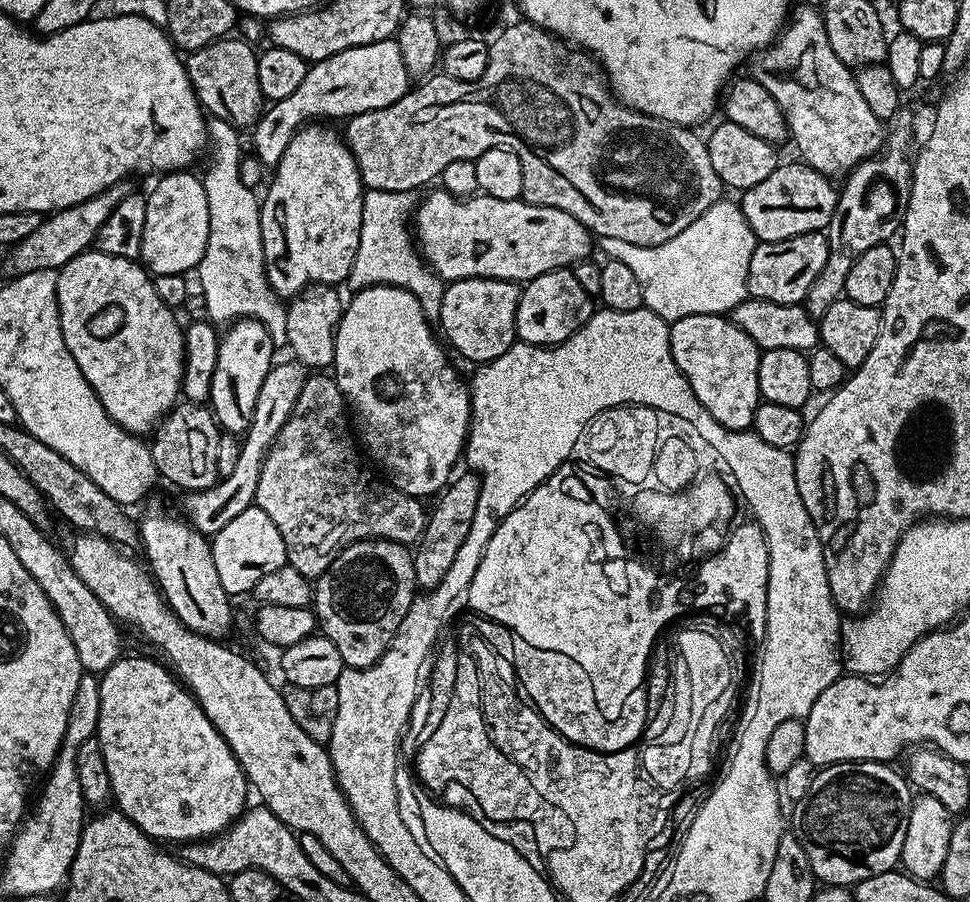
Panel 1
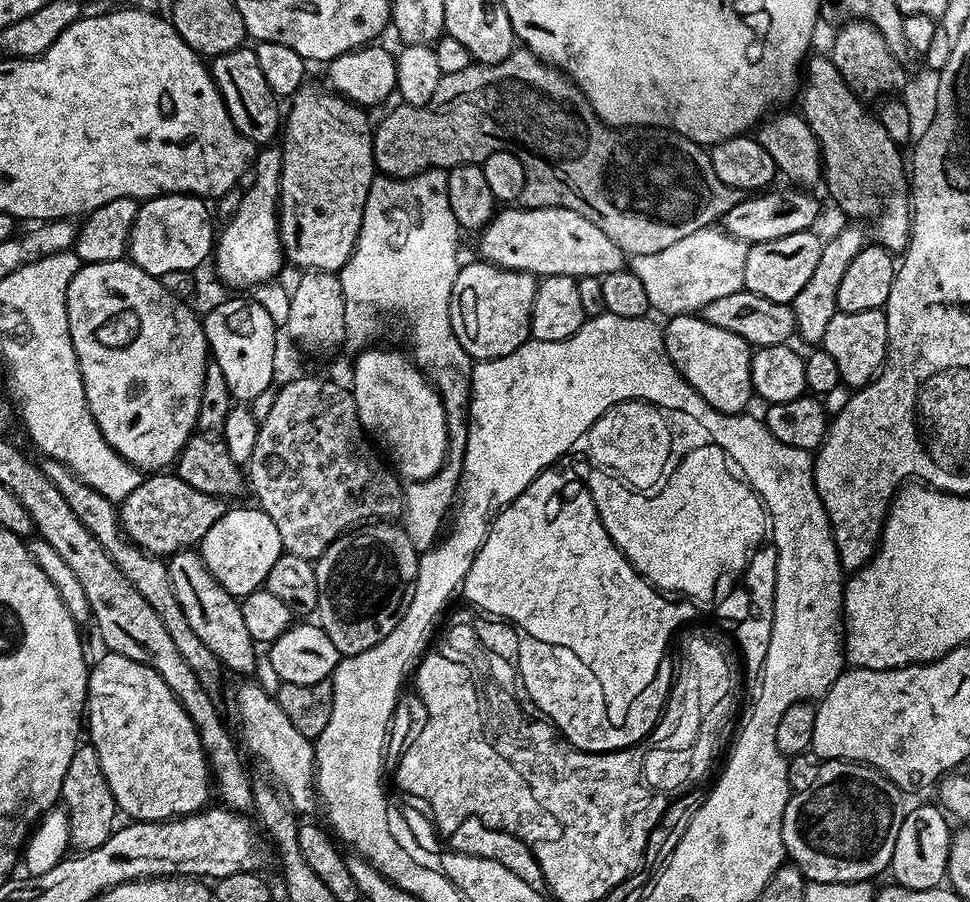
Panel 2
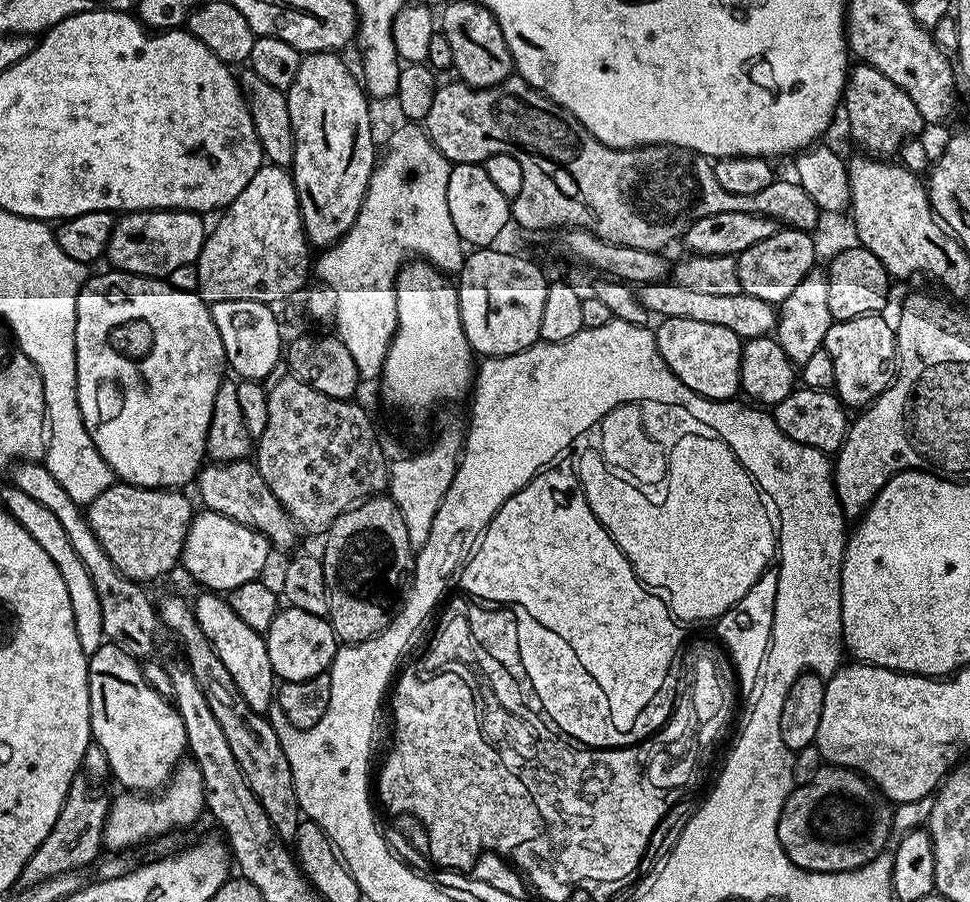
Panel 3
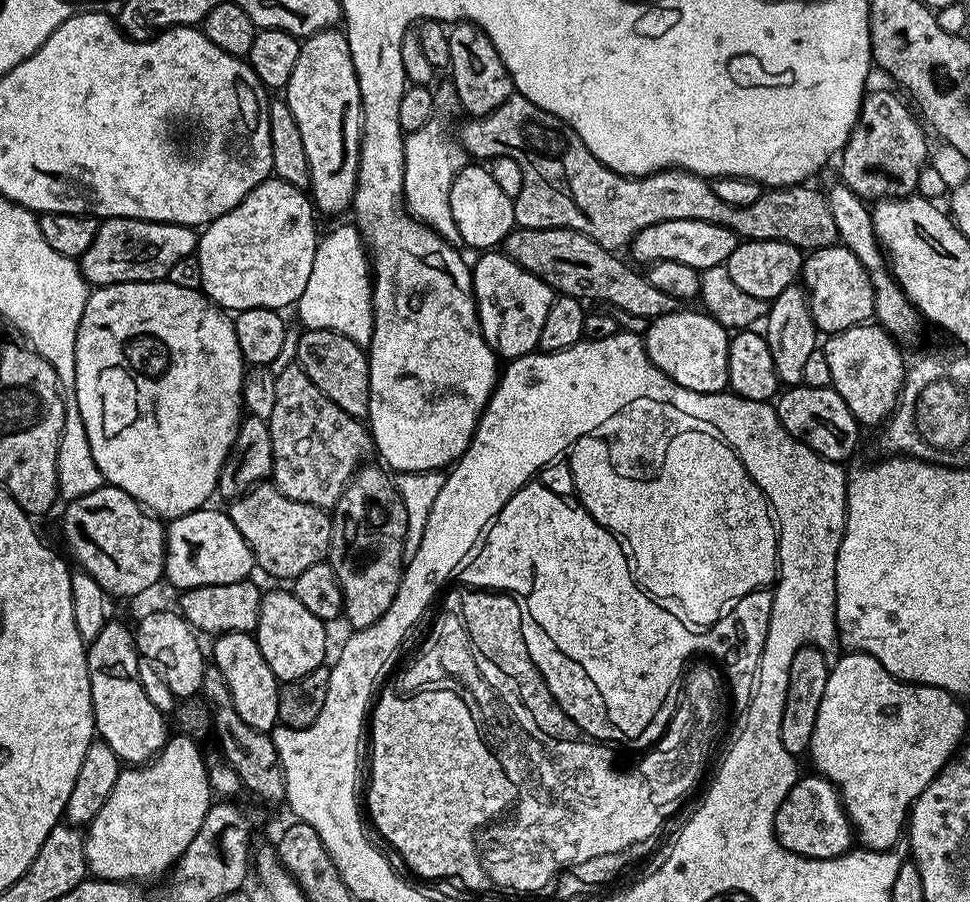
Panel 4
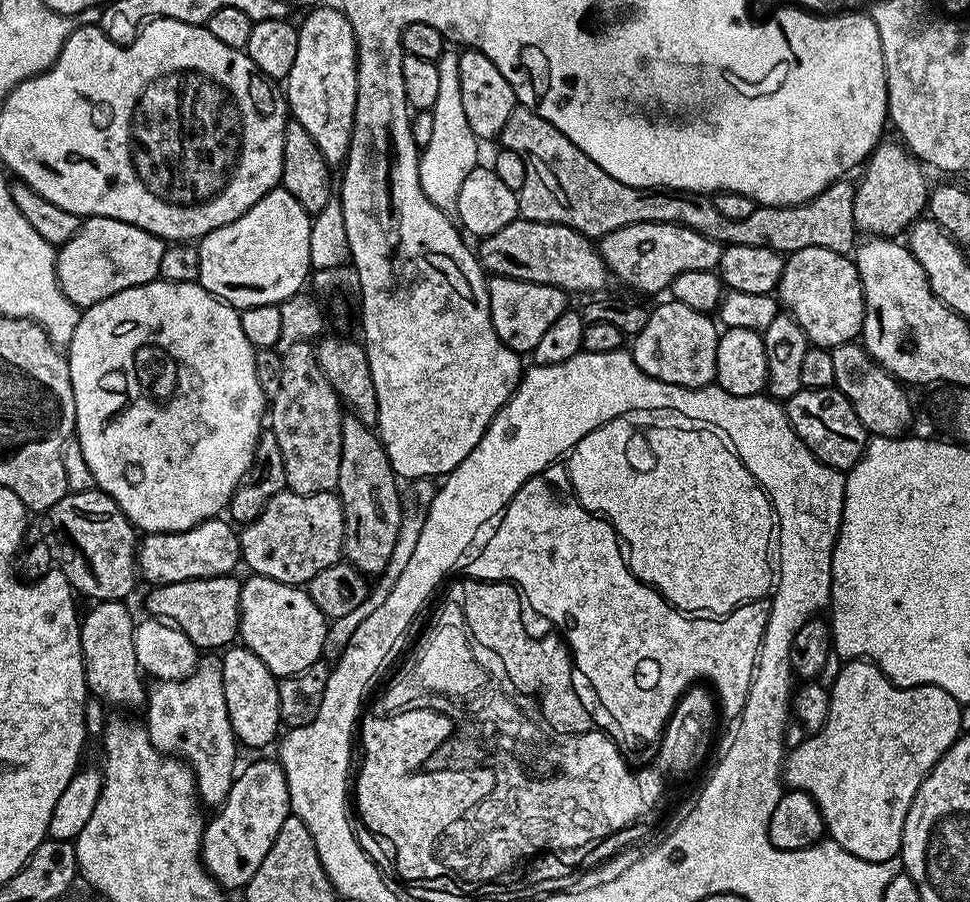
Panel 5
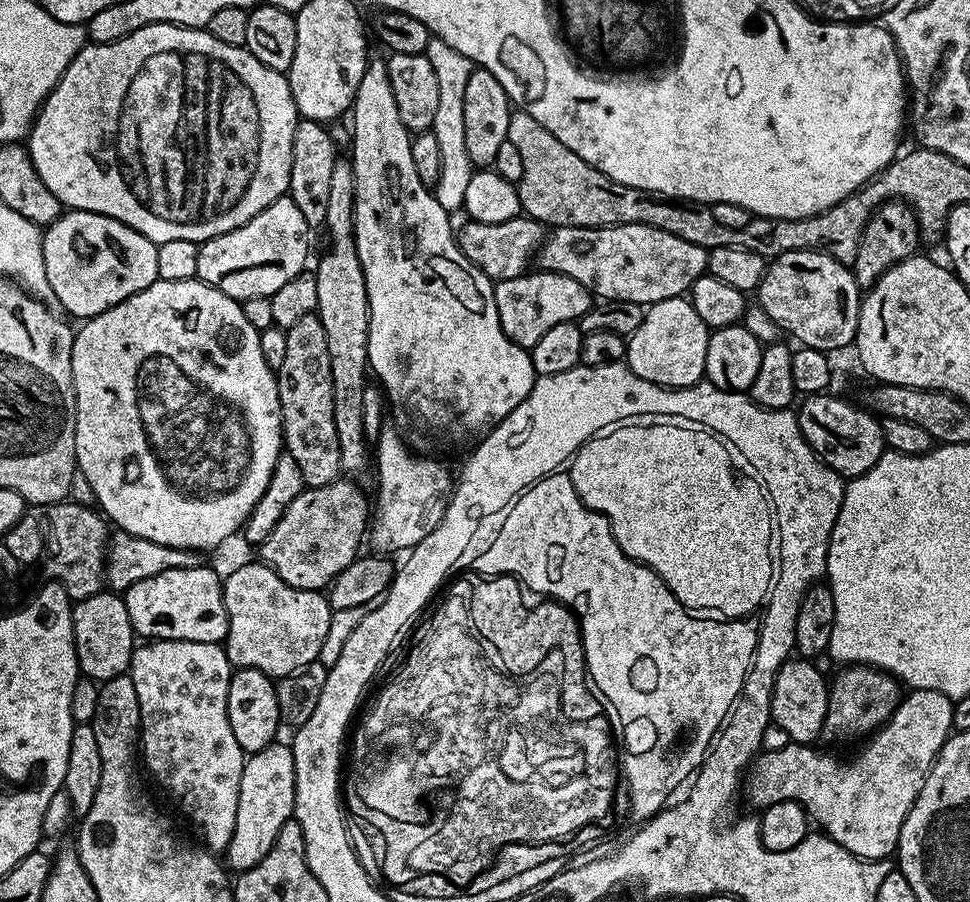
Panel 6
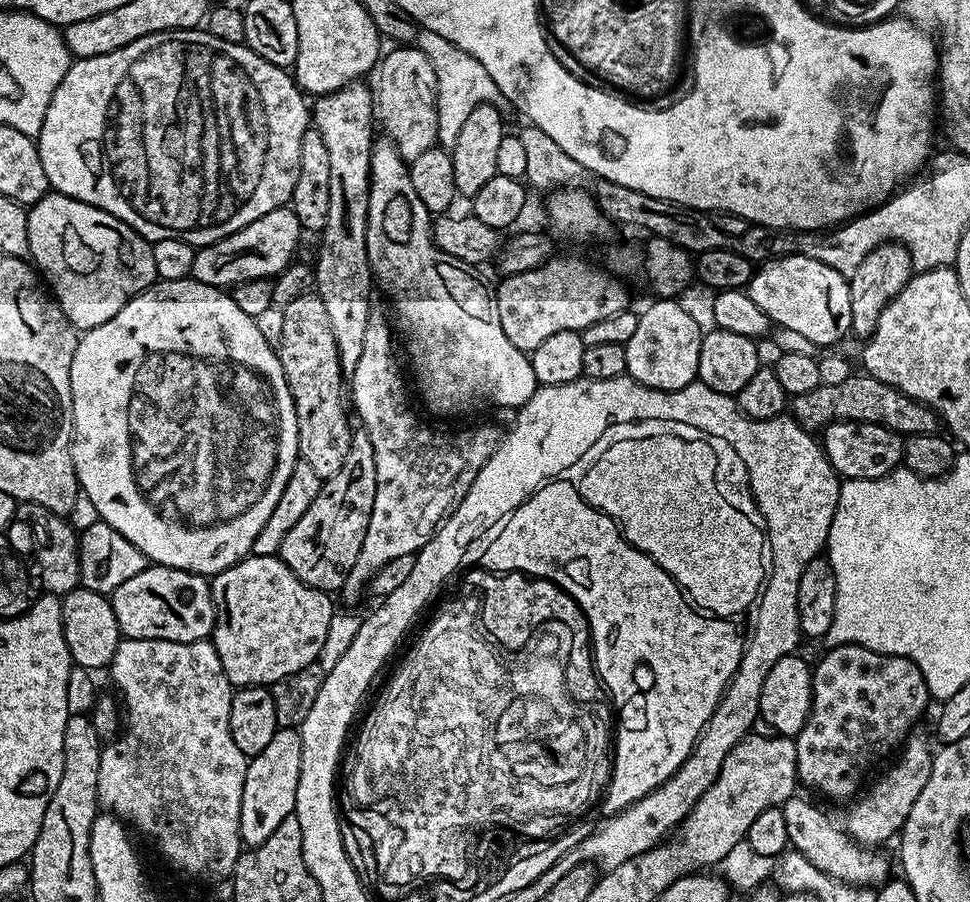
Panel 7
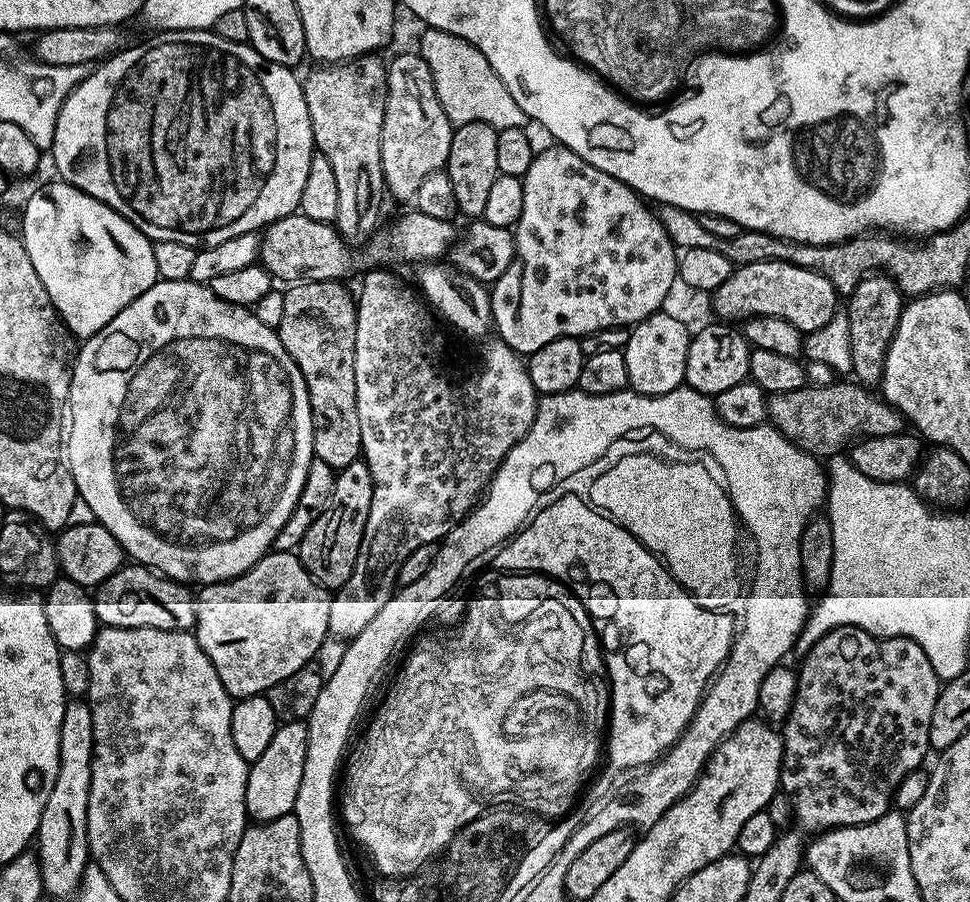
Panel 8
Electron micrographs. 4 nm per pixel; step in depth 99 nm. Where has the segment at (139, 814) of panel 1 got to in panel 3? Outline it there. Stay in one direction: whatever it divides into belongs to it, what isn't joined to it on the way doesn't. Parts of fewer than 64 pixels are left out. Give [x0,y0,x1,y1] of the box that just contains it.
[88,643,188,794]

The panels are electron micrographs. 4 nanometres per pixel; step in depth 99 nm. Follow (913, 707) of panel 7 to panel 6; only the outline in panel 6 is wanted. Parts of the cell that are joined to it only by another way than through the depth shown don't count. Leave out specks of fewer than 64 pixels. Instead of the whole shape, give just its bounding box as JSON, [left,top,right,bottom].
[823,664,902,740]

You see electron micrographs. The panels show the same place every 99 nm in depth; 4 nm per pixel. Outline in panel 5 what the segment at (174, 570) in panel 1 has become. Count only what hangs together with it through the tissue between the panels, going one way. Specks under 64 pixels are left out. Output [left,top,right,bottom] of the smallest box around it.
[222,646,282,748]

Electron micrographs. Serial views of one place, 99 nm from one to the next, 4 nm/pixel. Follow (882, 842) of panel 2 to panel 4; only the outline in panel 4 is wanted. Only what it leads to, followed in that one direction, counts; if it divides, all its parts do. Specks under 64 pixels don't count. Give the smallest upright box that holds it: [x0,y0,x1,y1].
[774,775,854,858]

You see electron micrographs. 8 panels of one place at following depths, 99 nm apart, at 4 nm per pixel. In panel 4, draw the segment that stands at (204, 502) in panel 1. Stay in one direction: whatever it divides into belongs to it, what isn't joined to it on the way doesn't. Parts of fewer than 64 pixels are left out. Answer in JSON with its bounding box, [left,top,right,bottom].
[60,483,165,597]

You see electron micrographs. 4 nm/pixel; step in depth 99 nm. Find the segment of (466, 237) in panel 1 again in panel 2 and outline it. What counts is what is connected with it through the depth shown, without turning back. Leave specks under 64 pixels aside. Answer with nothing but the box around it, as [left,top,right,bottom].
[479,206,626,278]

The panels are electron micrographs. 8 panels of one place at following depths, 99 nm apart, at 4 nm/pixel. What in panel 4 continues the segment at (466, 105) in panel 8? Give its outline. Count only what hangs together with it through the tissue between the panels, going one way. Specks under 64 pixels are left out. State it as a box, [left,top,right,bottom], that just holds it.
[404,118,466,245]

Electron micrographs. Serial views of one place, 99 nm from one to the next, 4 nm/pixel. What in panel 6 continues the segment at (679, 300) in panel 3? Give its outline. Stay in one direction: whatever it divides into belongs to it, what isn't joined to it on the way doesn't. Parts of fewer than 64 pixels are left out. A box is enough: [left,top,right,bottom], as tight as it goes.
[458,214,545,282]

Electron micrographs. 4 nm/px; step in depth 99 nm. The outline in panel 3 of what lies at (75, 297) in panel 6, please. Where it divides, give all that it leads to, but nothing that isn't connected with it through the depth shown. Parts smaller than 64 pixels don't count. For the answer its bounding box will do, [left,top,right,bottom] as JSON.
[106,208,206,278]

